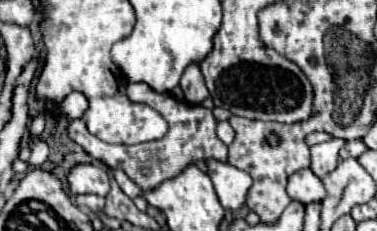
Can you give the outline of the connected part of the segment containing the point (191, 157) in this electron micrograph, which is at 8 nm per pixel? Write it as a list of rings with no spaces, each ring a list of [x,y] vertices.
[[[129,83],[127,97],[135,103],[145,103],[145,105],[157,109],[163,115],[163,119],[169,123],[167,135],[159,141],[147,141],[147,143],[131,145],[131,147],[129,145],[111,145],[111,143],[97,139],[95,135],[91,135],[83,121],[69,123],[69,137],[75,143],[79,143],[93,159],[99,159],[101,163],[105,163],[109,167],[123,169],[129,175],[129,179],[133,183],[137,183],[143,191],[153,191],[163,181],[177,177],[183,169],[187,169],[189,165],[195,165],[197,161],[209,161],[209,159],[227,161],[227,145],[221,143],[219,137],[215,135],[217,119],[213,117],[213,113],[209,109],[181,101],[173,93],[155,93],[145,83]]]

